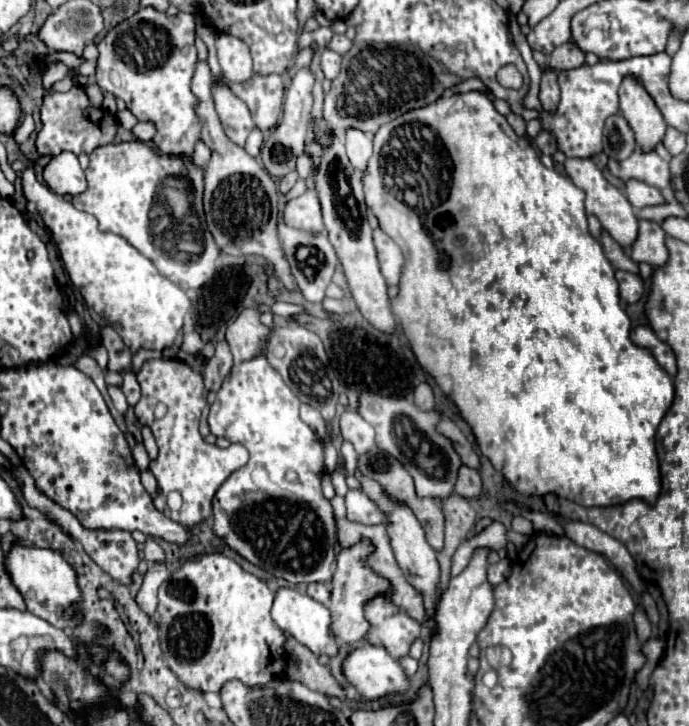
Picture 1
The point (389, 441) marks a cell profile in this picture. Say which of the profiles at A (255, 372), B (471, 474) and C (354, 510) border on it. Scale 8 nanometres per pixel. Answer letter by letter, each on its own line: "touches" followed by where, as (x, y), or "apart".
A: apart
B: touches (456, 478)
C: apart

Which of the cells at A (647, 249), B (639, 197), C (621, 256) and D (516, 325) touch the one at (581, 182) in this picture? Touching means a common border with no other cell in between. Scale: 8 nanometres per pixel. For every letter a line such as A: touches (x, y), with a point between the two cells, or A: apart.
A: touches (637, 235)
B: touches (629, 201)
C: touches (614, 239)
D: touches (579, 188)

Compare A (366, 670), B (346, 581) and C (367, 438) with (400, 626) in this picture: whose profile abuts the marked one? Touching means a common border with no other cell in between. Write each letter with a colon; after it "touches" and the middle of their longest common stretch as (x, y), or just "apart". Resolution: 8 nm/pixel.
A: touches (385, 650)
B: touches (364, 611)
C: apart

